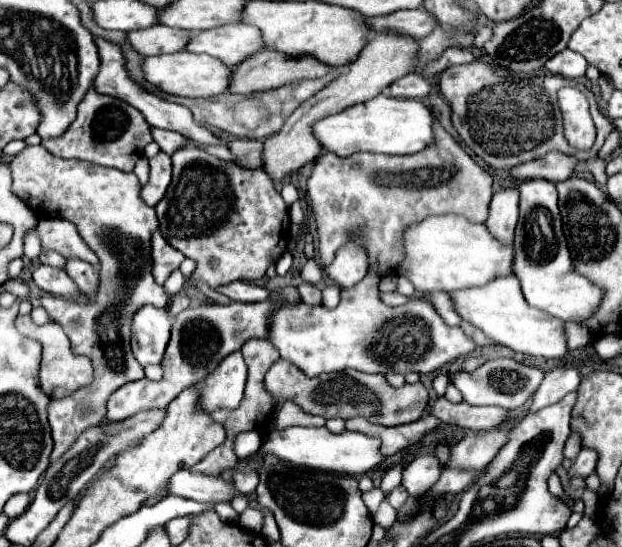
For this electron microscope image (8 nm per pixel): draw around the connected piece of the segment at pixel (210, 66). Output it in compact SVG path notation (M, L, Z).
M188 51L144 59L146 79L150 83L154 83L158 89L172 93L172 95L182 95L182 97L214 97L214 95L228 91L232 71L234 71L234 67L220 63L220 59L216 59L216 57L196 55L196 53L188 53Z

